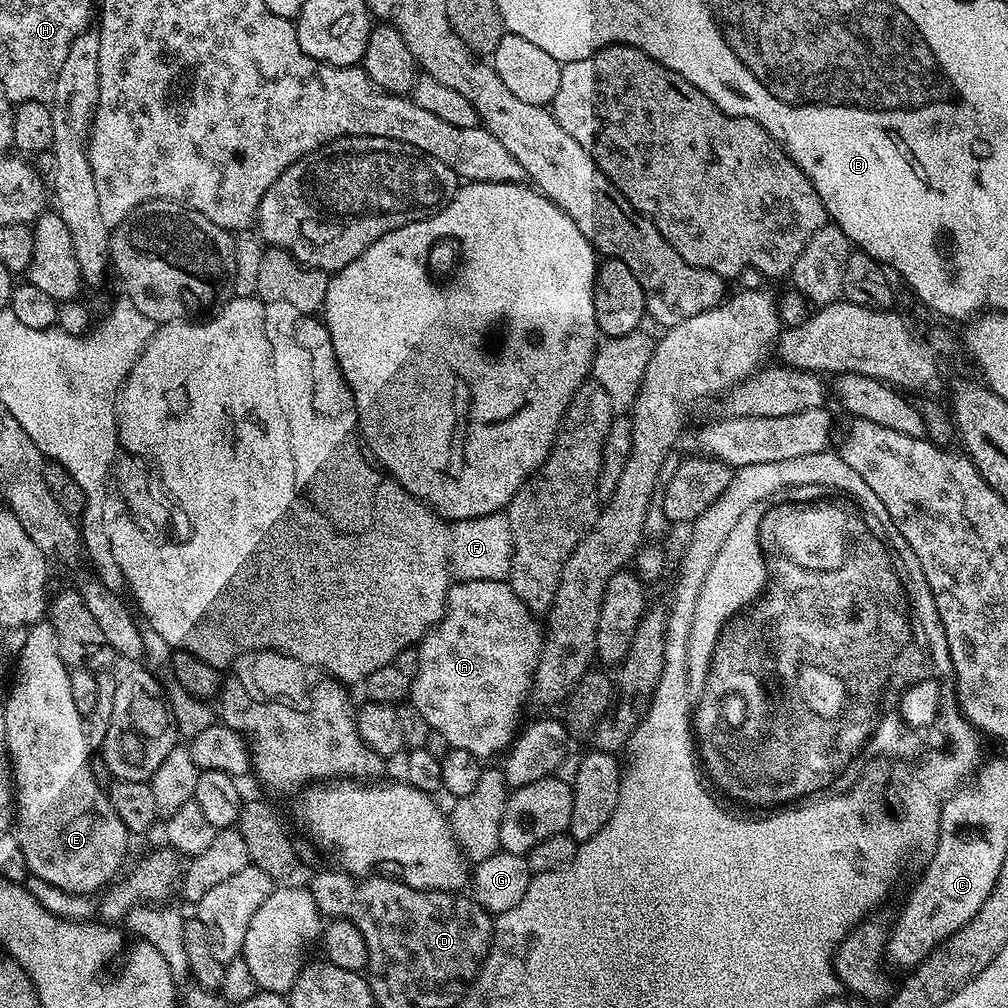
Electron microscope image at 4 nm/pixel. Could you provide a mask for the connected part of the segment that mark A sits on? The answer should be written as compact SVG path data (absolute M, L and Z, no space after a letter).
M461 580L449 587L444 616L418 645L418 674L410 697L429 729L445 736L449 748L470 750L470 754L481 758L499 757L516 739L516 723L524 712L524 703L530 700L540 648L544 645L542 624L536 620L539 619L505 581Z

